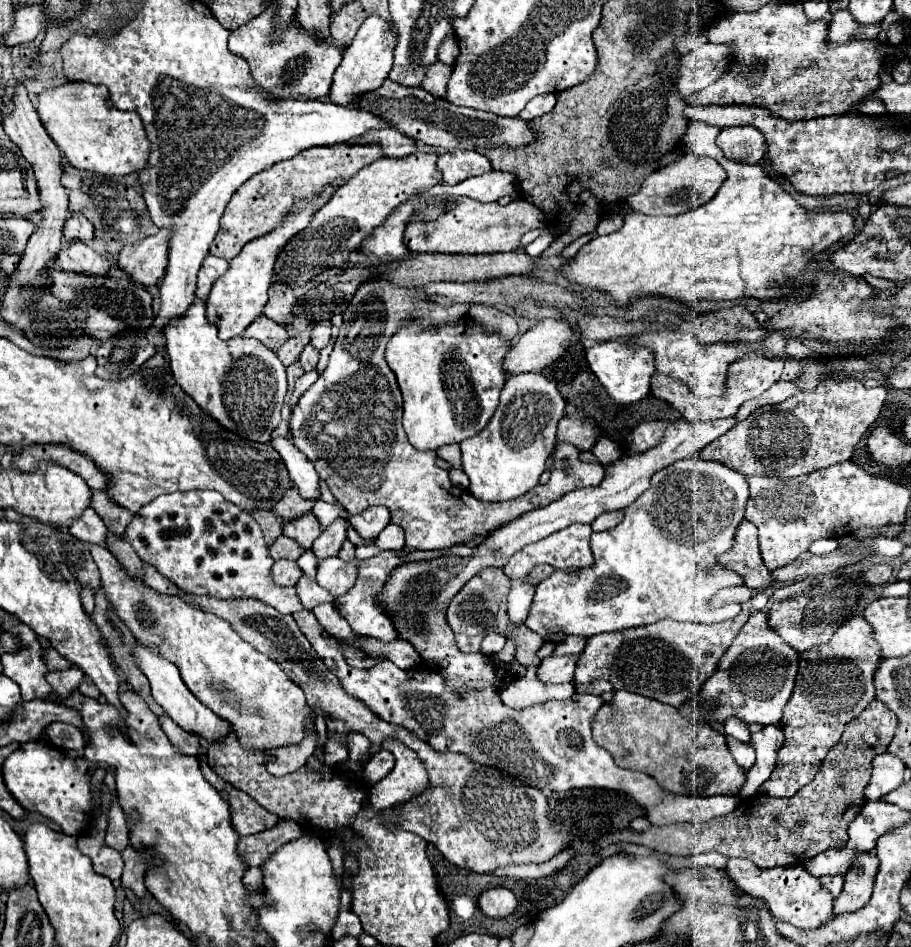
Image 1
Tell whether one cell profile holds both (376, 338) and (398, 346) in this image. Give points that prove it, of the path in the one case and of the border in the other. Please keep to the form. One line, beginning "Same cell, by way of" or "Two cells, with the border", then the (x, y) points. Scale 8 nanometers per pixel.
Two cells, with the border (395, 374), (390, 370), (385, 359), (386, 346), (392, 339), (393, 333), (396, 333), (397, 329), (401, 328), (403, 321), (407, 320)

